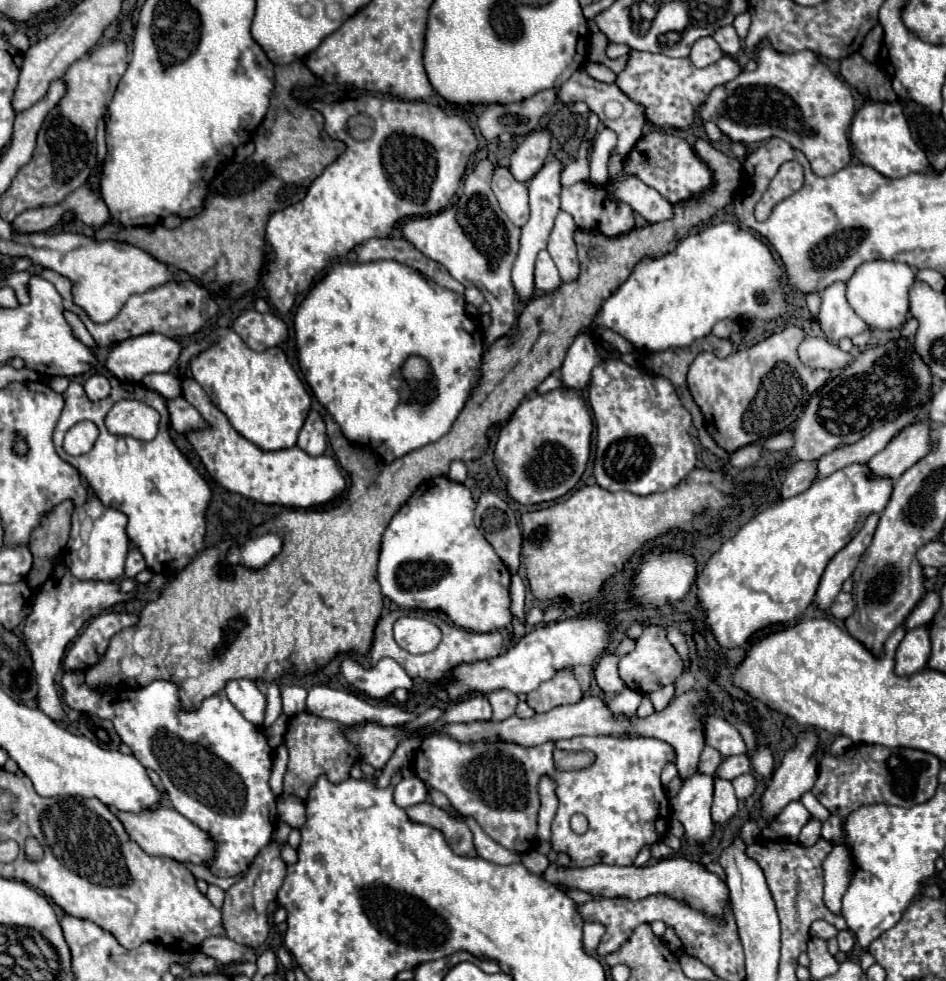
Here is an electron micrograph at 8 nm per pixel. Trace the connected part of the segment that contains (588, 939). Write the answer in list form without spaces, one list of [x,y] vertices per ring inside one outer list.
[[[592,921],[584,923],[584,949],[588,953],[598,947],[604,931],[606,931],[606,927],[602,923],[592,923]]]

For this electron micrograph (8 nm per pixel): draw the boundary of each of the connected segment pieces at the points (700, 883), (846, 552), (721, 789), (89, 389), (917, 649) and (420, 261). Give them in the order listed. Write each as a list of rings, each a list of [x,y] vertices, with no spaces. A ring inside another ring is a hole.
[[[682,857],[674,859],[662,859],[648,863],[644,867],[614,867],[614,865],[592,865],[592,867],[562,867],[556,863],[550,863],[548,869],[542,873],[542,877],[568,891],[578,889],[592,893],[594,897],[628,897],[628,899],[644,899],[648,895],[672,895],[682,901],[686,901],[690,907],[696,907],[708,915],[720,915],[724,911],[724,905],[728,901],[728,887],[724,881],[720,881],[714,873],[708,873],[702,865],[690,863]]]
[[[870,515],[866,519],[864,527],[858,531],[858,535],[840,553],[836,553],[832,557],[832,561],[828,563],[828,567],[826,567],[826,571],[824,571],[824,575],[820,579],[820,585],[816,589],[818,609],[822,609],[822,611],[830,609],[834,597],[842,589],[844,579],[848,579],[852,575],[852,571],[856,569],[862,553],[868,549],[876,525],[878,525],[878,515]]]
[[[716,777],[714,803],[712,803],[712,821],[724,825],[734,817],[736,811],[738,811],[738,799],[734,795],[732,783]]]
[[[92,375],[84,383],[84,391],[90,401],[100,401],[110,395],[110,383],[104,375]]]
[[[916,627],[906,633],[896,649],[896,673],[912,675],[926,667],[930,657],[930,635],[928,627]]]
[[[384,237],[384,239],[370,239],[364,245],[356,249],[358,261],[380,261],[380,259],[392,259],[400,261],[402,265],[408,265],[410,269],[416,269],[424,273],[424,277],[432,279],[444,289],[452,289],[454,293],[464,295],[464,285],[456,281],[440,263],[432,261],[424,253],[420,253],[414,245],[410,245],[406,239],[398,237]]]

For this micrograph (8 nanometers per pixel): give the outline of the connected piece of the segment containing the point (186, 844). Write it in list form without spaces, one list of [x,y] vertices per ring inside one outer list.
[[[160,805],[156,809],[142,809],[140,813],[124,813],[116,811],[118,821],[124,825],[128,837],[140,845],[148,855],[164,855],[176,861],[192,861],[196,865],[208,865],[216,855],[216,843],[210,839],[206,831],[192,825],[184,815],[176,813],[176,809]]]

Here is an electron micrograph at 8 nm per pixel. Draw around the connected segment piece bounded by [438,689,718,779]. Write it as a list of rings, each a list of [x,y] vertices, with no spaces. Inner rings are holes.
[[[690,689],[676,699],[672,699],[660,713],[652,713],[648,717],[638,717],[638,715],[616,715],[608,709],[606,701],[600,697],[584,695],[576,705],[562,705],[556,707],[548,713],[536,713],[532,719],[522,719],[518,715],[508,717],[506,721],[494,723],[494,721],[474,721],[474,723],[450,723],[440,727],[438,731],[444,731],[452,735],[454,739],[462,743],[470,741],[494,741],[494,739],[504,739],[510,743],[520,743],[520,745],[540,745],[548,739],[558,741],[558,739],[570,739],[576,735],[592,735],[592,737],[654,737],[660,741],[670,743],[676,749],[676,767],[682,779],[688,779],[696,769],[700,761],[700,753],[704,749],[704,719],[714,715],[718,705],[710,697],[708,691],[704,689]]]

